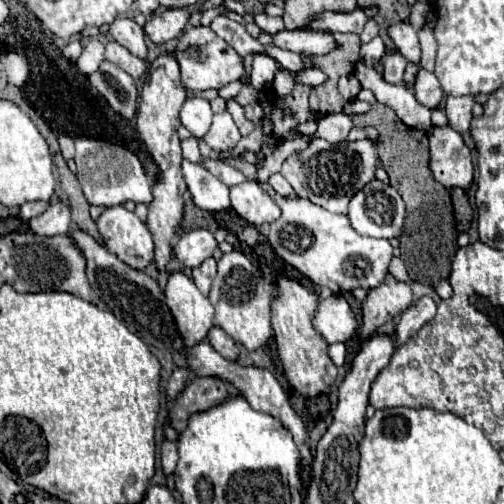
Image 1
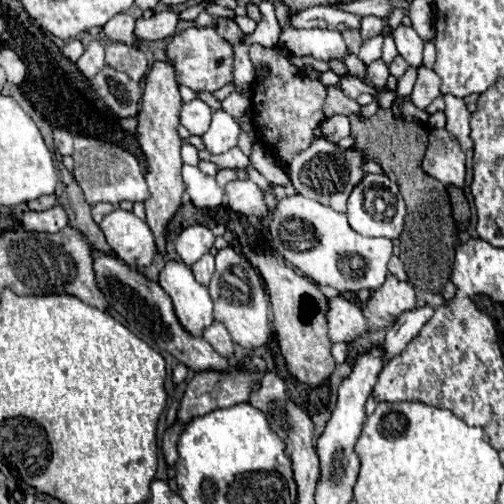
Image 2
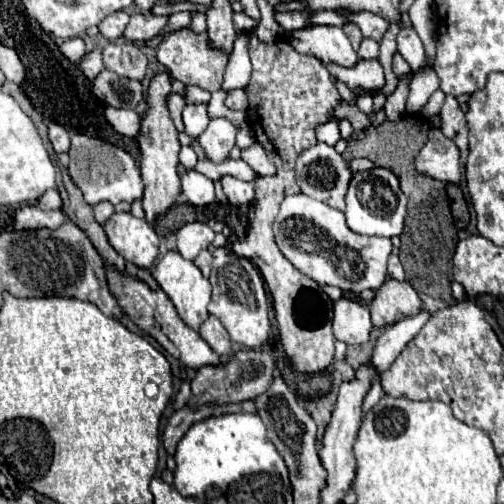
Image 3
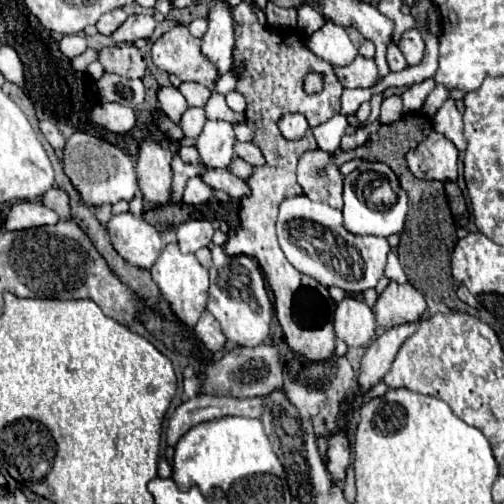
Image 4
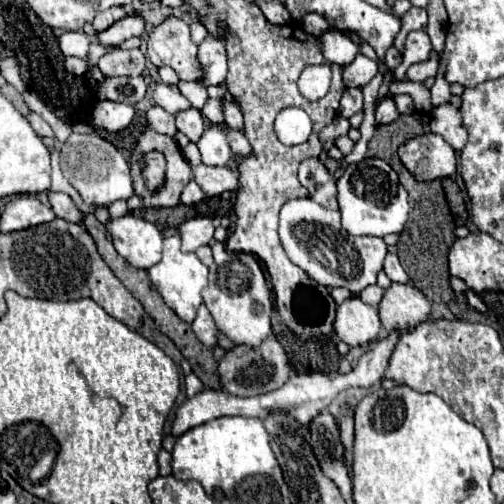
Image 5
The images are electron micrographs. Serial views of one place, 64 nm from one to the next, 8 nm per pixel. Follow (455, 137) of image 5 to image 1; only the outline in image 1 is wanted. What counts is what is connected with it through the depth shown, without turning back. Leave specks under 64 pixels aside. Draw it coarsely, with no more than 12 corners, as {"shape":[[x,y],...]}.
{"shape":[[448,96],[448,124],[468,132],[476,96]]}

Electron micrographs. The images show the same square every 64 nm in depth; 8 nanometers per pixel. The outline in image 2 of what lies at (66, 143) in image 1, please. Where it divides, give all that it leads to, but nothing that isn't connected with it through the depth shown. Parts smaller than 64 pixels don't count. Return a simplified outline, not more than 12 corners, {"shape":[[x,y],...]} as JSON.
{"shape":[[54,130],[54,144],[62,156],[70,156],[72,134]]}

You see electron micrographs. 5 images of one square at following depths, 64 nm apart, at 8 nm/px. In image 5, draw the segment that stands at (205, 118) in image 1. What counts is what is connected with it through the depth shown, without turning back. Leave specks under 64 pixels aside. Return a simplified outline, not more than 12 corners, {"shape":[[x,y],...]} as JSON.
{"shape":[[190,108],[176,114],[176,126],[192,142],[204,132],[204,116]]}

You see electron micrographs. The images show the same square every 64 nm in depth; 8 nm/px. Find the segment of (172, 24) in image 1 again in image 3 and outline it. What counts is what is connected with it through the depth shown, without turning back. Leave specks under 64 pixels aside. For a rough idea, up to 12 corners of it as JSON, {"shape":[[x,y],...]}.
{"shape":[[134,14],[124,38],[146,42],[168,26],[170,16]]}

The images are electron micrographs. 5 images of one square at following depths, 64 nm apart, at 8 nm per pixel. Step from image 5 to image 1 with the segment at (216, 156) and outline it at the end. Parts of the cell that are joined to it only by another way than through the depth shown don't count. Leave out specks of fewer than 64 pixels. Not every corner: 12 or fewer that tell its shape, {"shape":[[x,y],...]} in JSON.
{"shape":[[228,110],[214,114],[202,138],[212,150],[238,144],[240,132]]}

